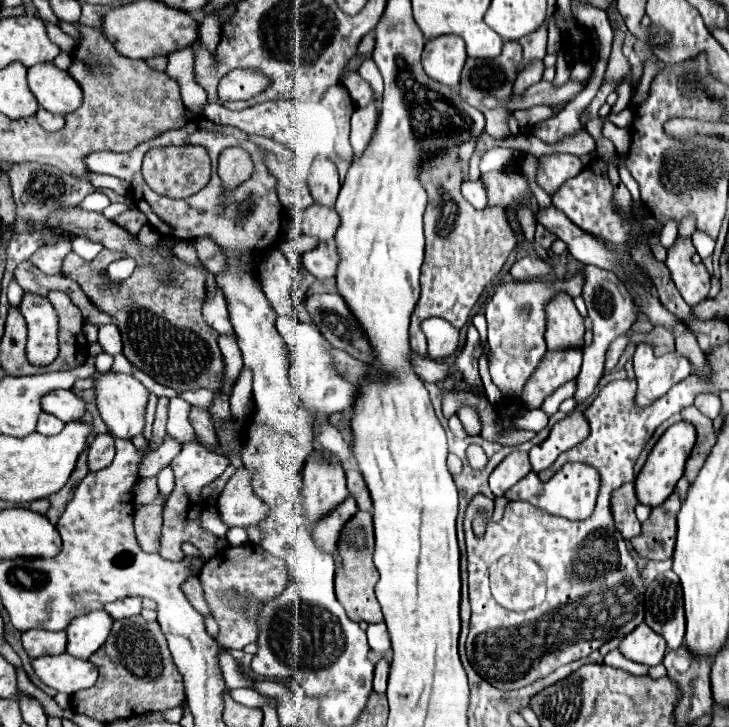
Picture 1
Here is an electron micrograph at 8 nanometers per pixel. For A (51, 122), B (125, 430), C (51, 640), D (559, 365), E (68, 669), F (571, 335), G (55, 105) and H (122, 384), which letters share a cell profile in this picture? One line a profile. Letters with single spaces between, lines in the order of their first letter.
A
B H
C
D
E
F
G

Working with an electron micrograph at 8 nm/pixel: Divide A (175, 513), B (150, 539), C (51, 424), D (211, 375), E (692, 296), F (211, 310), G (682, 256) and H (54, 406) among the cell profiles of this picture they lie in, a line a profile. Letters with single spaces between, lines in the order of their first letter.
A
B
C
D
E G
F
H

